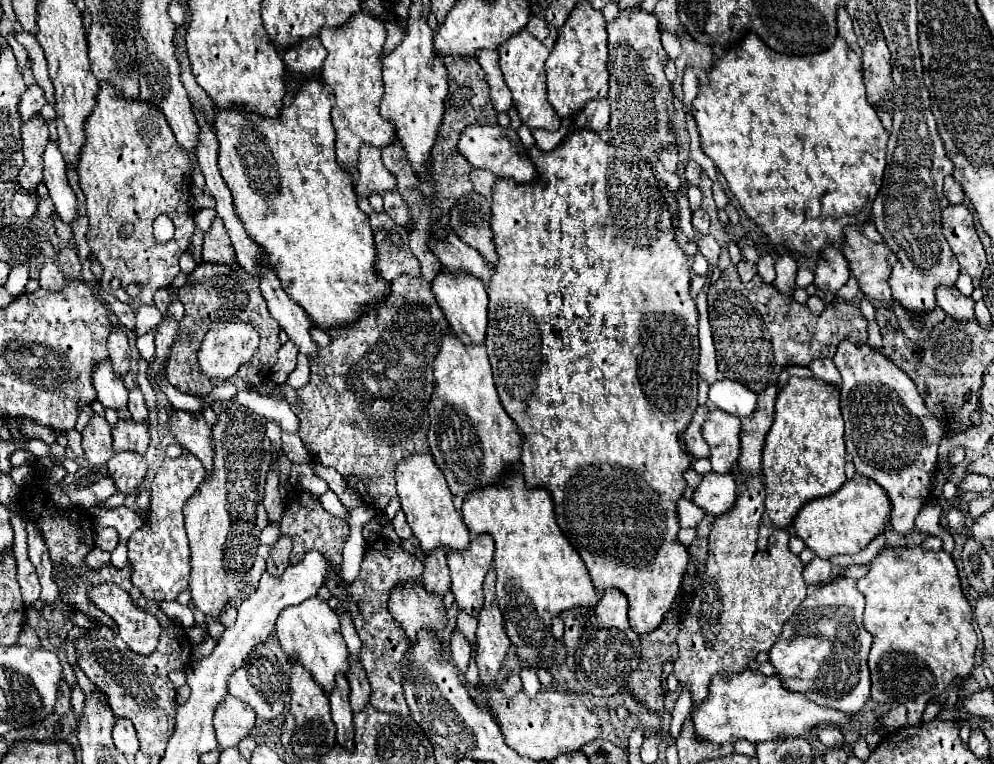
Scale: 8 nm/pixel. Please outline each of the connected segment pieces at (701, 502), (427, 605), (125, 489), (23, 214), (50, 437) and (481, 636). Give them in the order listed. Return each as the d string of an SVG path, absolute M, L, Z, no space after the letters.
M708 472L694 492L694 504L706 510L706 514L720 516L736 502L736 480L728 474Z
M420 580L406 582L392 590L390 612L396 620L400 620L410 644L416 644L416 632L420 628L438 632L448 626L442 596L428 594Z
M120 452L108 460L108 476L112 476L118 492L130 496L138 492L138 486L144 482L146 476L146 462L144 456L136 452Z
M16 192L16 200L14 204L10 204L12 212L20 218L30 218L36 210L36 204L38 204L38 196L36 194L28 194L28 192Z
M22 418L22 432L26 438L38 438L38 440L44 440L46 444L56 442L56 432L52 428L40 426L38 422L28 420L28 418Z
M494 568L486 574L484 582L484 608L478 616L478 632L476 632L476 664L480 670L482 686L492 686L498 680L502 670L502 660L510 648L510 640L504 632L504 620L498 610L498 600L494 594L496 572Z

